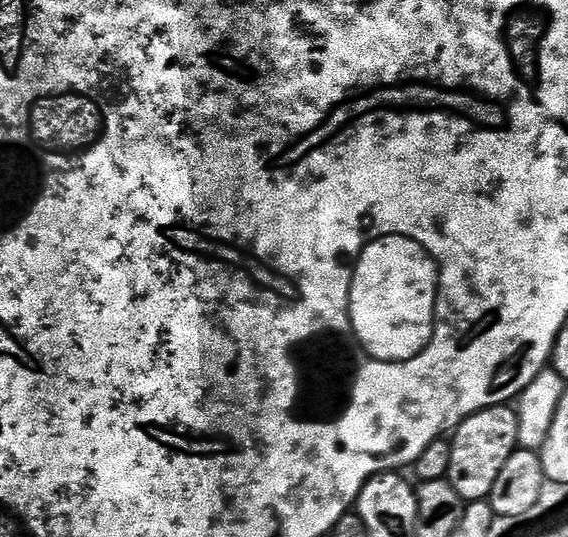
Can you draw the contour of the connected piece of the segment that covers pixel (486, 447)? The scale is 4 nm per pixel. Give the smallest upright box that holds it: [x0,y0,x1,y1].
[447,405,519,503]

